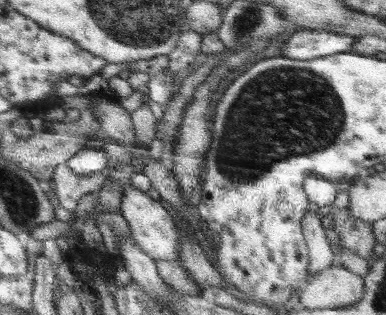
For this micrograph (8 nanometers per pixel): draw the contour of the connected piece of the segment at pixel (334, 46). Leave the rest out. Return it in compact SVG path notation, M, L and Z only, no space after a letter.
M305 29L293 33L283 45L283 55L299 60L309 60L323 55L349 51L358 37L344 32Z

